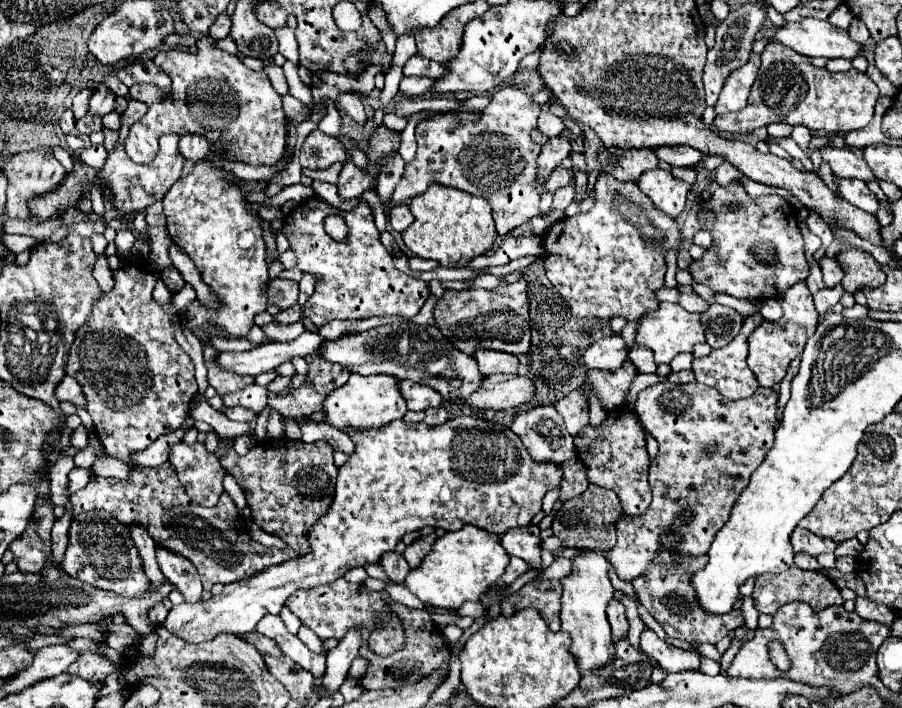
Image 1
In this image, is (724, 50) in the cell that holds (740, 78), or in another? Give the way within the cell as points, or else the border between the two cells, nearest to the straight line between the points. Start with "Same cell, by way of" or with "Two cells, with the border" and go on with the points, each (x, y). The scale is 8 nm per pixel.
Two cells, with the border (714, 106), (719, 100), (719, 95), (729, 73), (745, 65), (752, 52)

